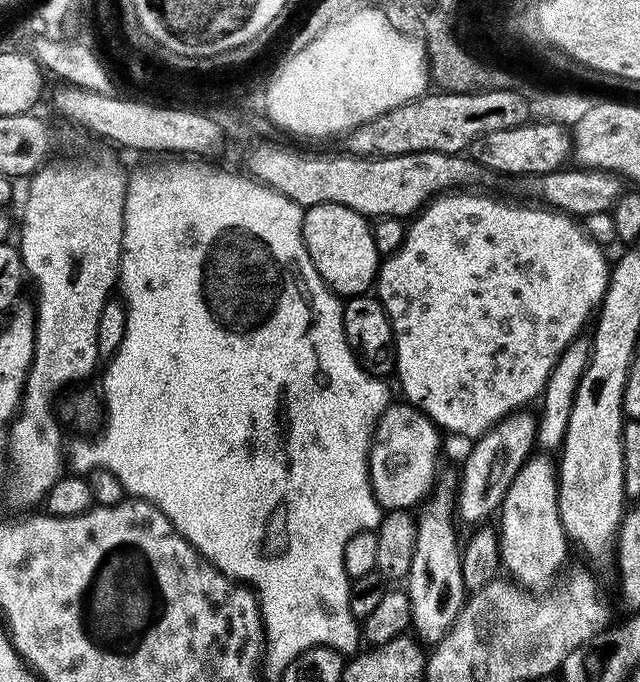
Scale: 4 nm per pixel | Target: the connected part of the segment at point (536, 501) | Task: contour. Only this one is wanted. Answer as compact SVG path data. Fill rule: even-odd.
M536 454L520 467L498 509L500 563L503 571L515 583L529 590L547 589L551 585L548 583L556 575L561 575L560 567L568 556L568 548L570 549L570 541L564 534L558 510L558 468L553 461L551 464L547 459L550 460L547 455Z

